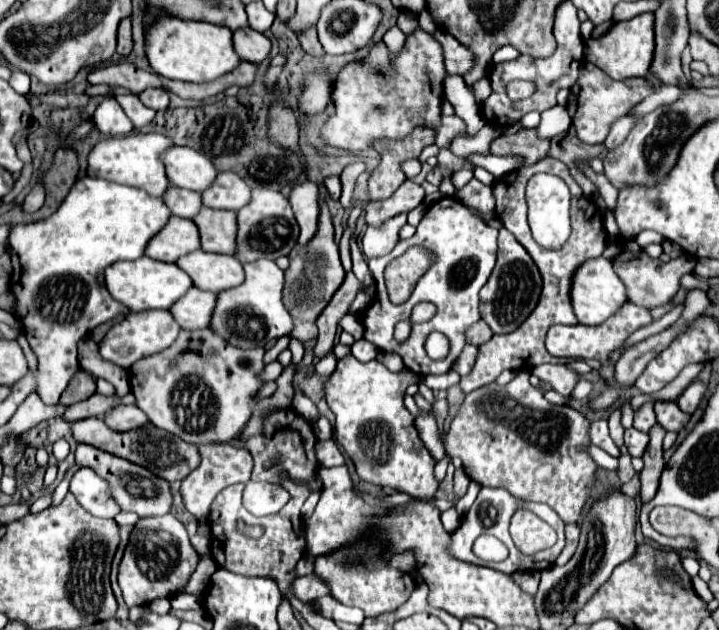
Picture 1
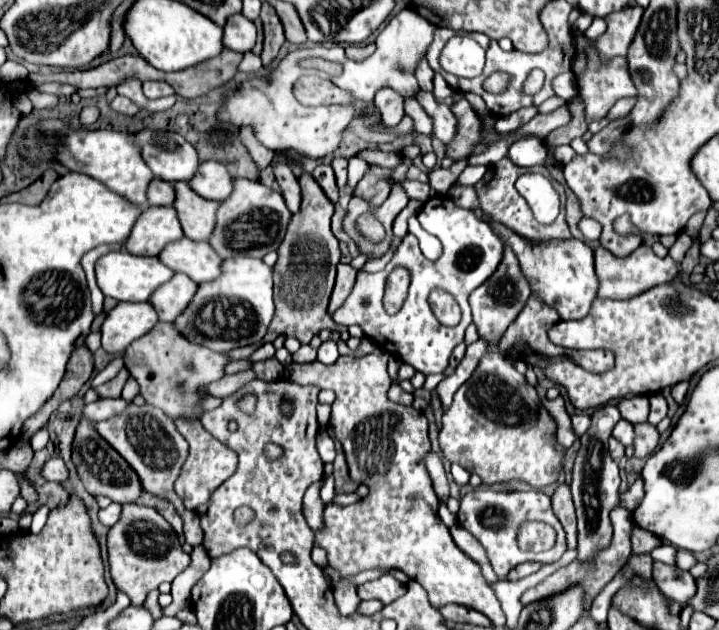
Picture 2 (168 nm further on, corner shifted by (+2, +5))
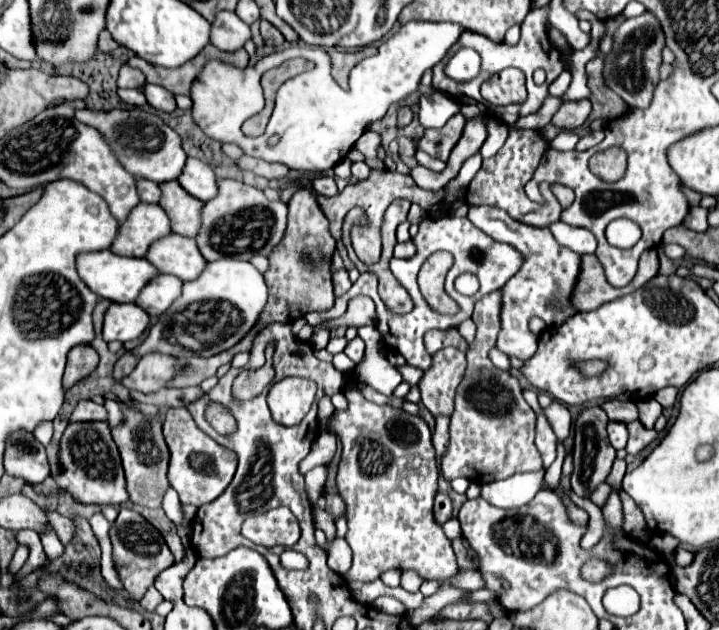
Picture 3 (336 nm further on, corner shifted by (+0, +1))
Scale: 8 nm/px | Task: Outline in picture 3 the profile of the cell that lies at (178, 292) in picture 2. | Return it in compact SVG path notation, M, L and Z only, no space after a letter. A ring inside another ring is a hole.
M158 275L146 291L138 297L138 305L152 317L160 317L170 309L170 305L182 295L182 285L184 281L178 279L176 275Z

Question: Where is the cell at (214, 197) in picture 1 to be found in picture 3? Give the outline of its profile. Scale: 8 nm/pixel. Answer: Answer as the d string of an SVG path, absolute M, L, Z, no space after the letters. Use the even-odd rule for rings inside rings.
M188 157L186 167L178 177L178 183L200 201L210 201L218 195L218 177L212 167L200 159Z

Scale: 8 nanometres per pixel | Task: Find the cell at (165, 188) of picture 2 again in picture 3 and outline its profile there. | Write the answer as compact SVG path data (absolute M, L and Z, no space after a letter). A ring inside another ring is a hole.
M138 179L138 195L144 203L158 203L160 201L160 187L154 181L148 179Z

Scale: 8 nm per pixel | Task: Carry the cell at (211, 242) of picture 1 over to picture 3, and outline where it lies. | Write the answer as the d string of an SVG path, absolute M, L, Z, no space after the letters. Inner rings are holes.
M178 181L160 183L160 189L162 189L160 205L172 221L172 231L184 237L196 237L202 223L200 211L204 203L186 193Z

